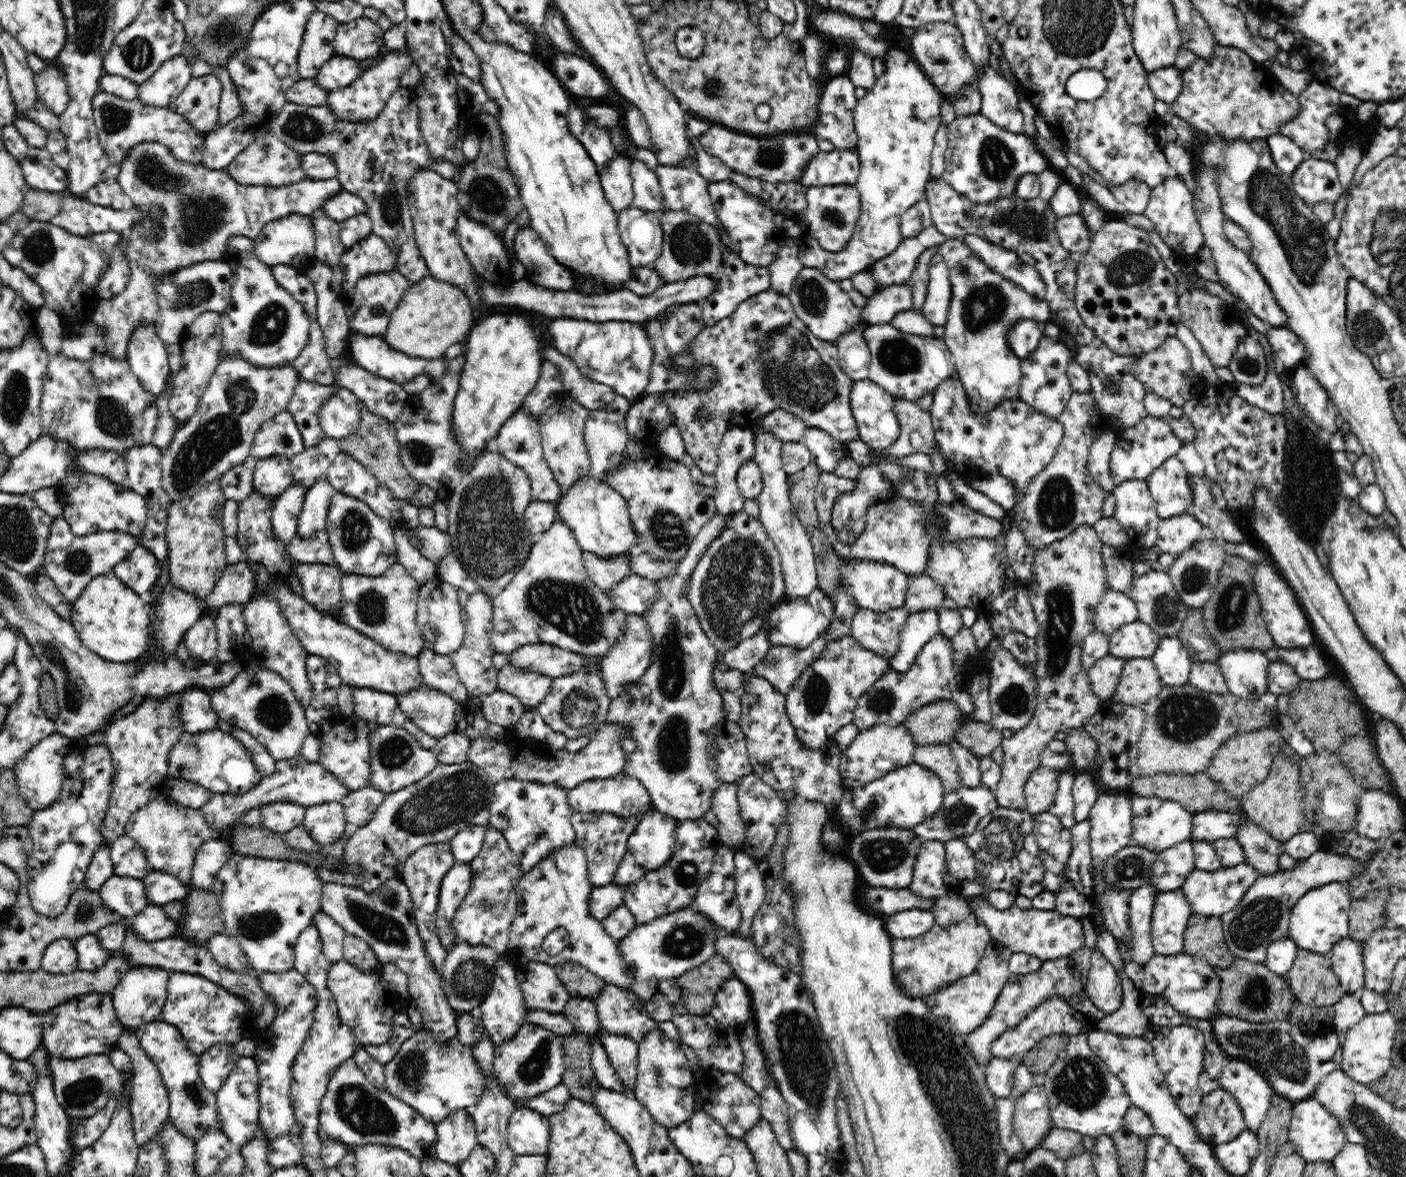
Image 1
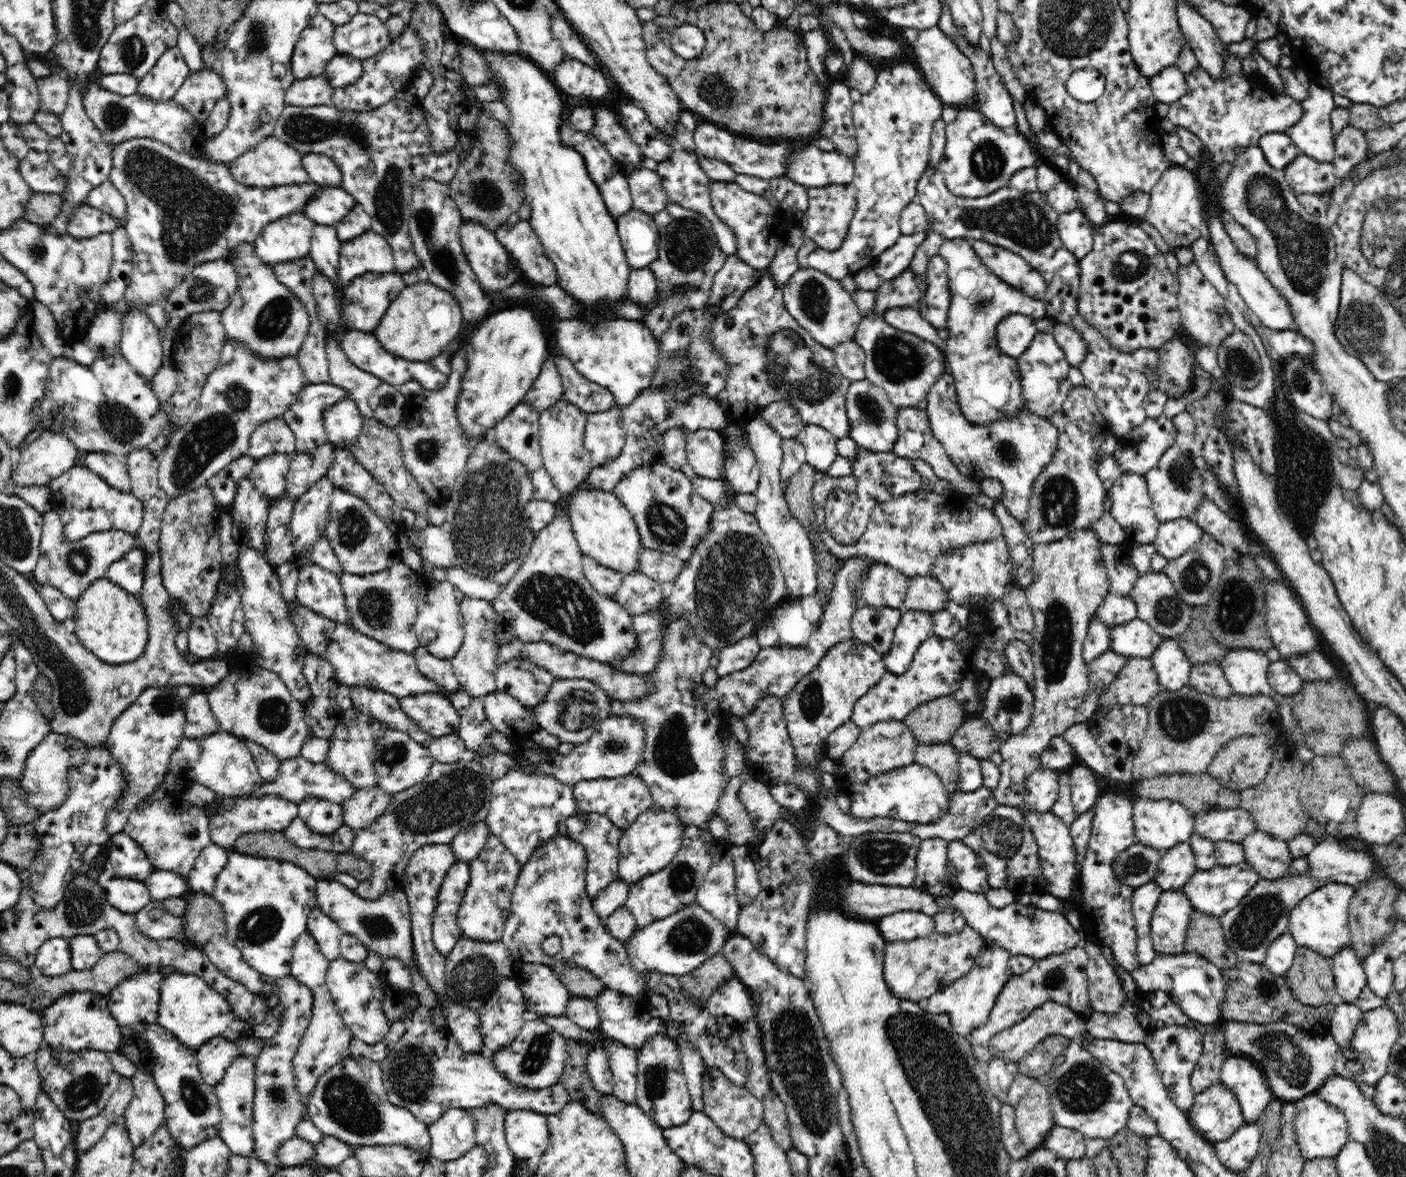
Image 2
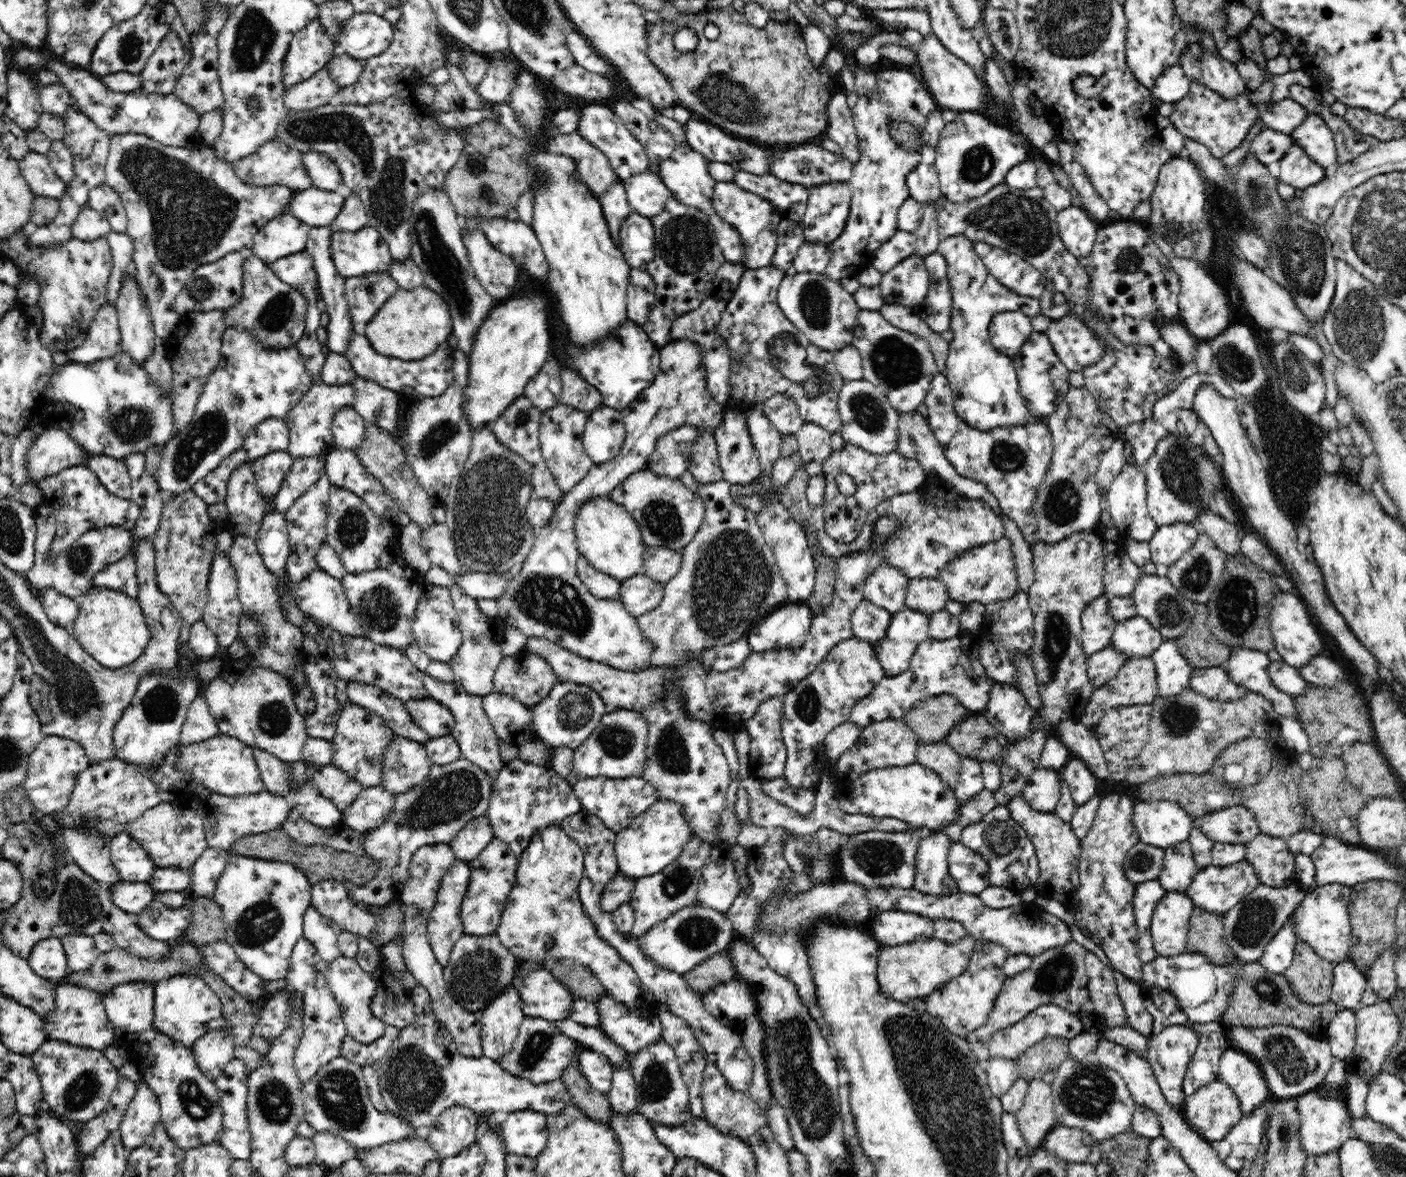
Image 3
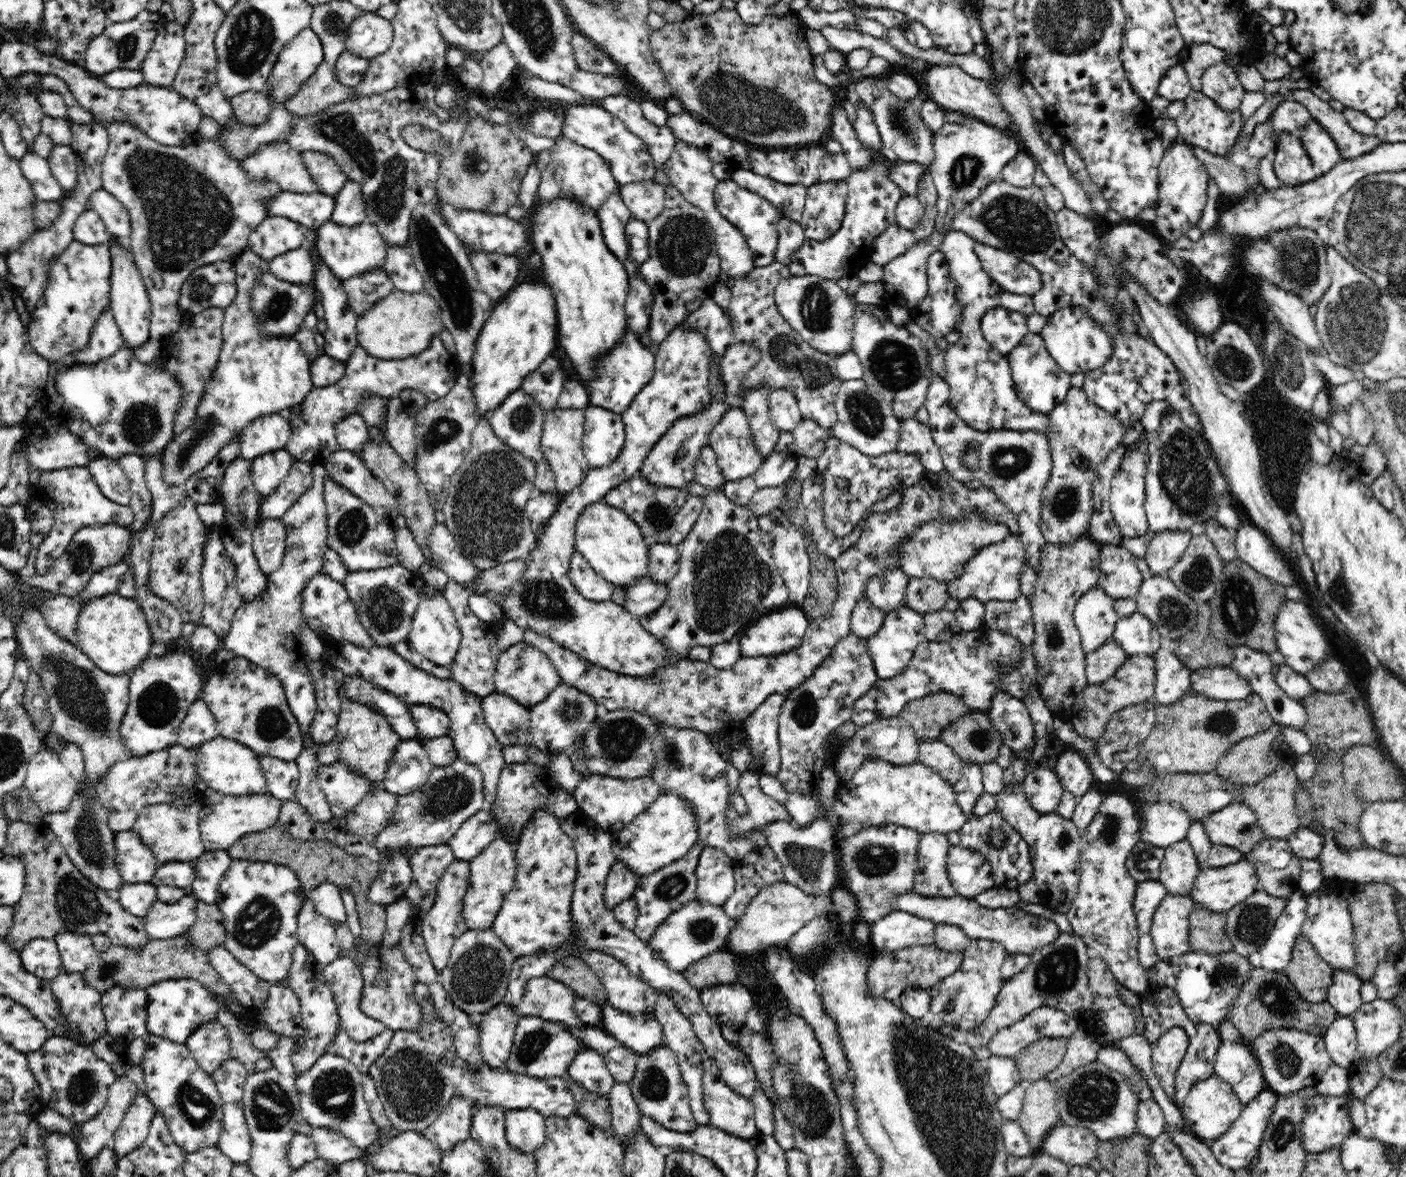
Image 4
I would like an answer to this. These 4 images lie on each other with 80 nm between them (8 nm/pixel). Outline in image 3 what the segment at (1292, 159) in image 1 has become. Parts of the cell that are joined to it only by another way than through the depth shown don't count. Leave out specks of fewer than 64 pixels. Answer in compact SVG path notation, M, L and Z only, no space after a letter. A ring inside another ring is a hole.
M1264 127L1250 145L1250 153L1260 163L1267 165L1280 161L1292 143L1291 135L1279 134L1276 130Z

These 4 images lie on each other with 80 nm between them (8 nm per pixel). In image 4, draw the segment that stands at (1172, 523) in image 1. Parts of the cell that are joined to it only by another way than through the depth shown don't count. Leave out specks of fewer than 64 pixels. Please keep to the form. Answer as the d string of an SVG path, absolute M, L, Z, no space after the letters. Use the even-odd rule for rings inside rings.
M1164 531L1158 533L1143 549L1150 575L1166 576L1178 558L1184 554L1184 550L1190 544L1192 538L1190 531Z

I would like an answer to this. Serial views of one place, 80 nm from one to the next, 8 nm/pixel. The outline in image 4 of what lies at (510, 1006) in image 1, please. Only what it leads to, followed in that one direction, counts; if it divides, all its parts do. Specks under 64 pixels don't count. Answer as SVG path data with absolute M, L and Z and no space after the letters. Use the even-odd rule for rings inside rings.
M506 1003L493 1006L481 1016L478 1030L480 1054L490 1069L507 1070L514 1030L520 1016Z

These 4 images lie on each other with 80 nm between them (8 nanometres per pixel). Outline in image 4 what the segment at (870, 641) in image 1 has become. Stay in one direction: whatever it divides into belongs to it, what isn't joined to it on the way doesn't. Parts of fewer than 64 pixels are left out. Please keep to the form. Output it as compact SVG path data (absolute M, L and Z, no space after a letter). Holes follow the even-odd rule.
M861 597L850 614L850 631L856 637L868 639L882 627L885 613L876 608L868 599Z

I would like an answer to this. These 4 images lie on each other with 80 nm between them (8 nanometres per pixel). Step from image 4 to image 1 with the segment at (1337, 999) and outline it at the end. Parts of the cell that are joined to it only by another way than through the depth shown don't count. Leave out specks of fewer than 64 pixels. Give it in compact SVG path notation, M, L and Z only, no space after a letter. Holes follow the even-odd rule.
M1349 936L1334 945L1330 954L1332 970L1344 994L1359 994L1365 987L1363 948Z

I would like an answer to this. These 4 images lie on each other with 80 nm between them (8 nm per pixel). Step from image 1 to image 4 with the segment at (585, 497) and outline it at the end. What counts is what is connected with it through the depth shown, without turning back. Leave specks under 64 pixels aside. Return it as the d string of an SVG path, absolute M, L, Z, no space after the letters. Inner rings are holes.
M602 500L595 502L580 513L574 534L575 550L614 588L625 590L636 579L648 574L649 546L644 542L641 528L624 511L608 506Z

